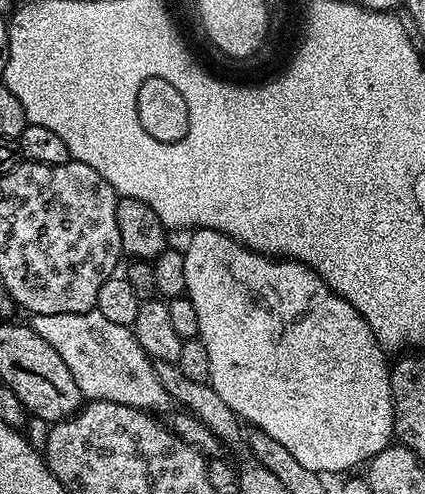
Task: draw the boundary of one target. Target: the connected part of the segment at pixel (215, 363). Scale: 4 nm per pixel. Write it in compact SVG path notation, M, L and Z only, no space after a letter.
M194 230L187 238L190 239L182 250L185 297L192 300L196 308L196 316L200 316L198 337L202 339L204 348L208 348L209 383L216 396L220 396L220 400L224 400L224 404L228 404L228 408L232 408L232 412L238 415L243 423L262 429L268 436L284 444L300 464L321 476L342 473L345 475L350 472L345 470L358 465L361 467L371 457L372 452L383 450L385 446L391 445L394 432L394 401L390 387L390 366L388 361L386 362L388 354L376 340L372 328L368 328L364 316L360 316L360 312L356 312L356 308L352 308L348 300L344 300L339 294L333 294L328 284L324 284L324 280L315 270L308 268L302 262L294 261L293 258L259 254L258 251L249 250L244 244L215 230Z

